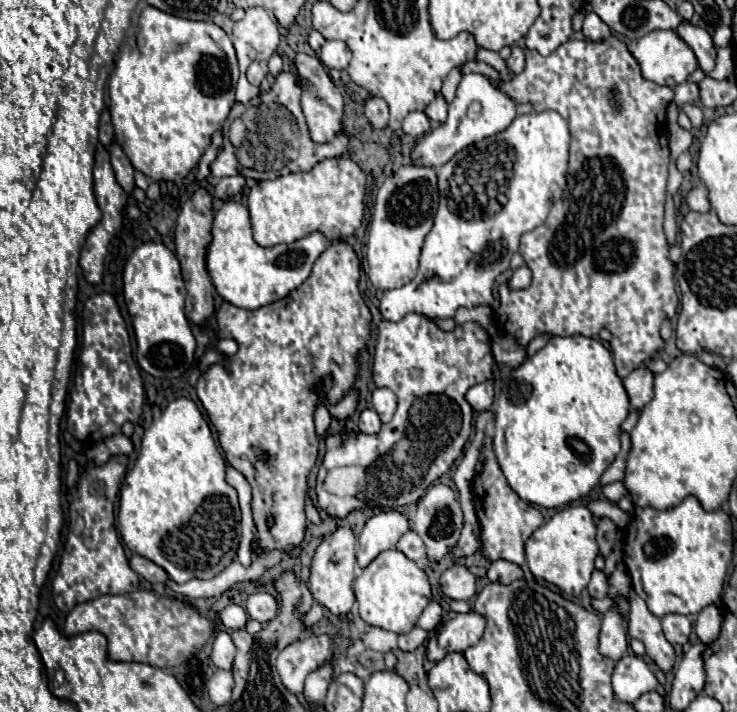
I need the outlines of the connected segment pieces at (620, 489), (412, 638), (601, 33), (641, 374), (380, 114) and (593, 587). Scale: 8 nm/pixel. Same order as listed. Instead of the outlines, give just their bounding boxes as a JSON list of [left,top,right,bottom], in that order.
[[602,482,626,504],[398,626,428,652],[582,14,610,42],[624,368,654,410],[364,96,388,128],[588,570,608,598]]

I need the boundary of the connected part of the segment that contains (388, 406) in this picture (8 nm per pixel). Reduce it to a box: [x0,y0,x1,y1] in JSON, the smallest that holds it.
[372,388,396,424]

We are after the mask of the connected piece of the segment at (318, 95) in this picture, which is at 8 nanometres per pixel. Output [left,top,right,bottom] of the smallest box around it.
[292,52,342,142]

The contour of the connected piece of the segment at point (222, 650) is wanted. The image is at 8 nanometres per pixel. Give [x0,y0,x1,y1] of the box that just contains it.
[212,632,236,670]

